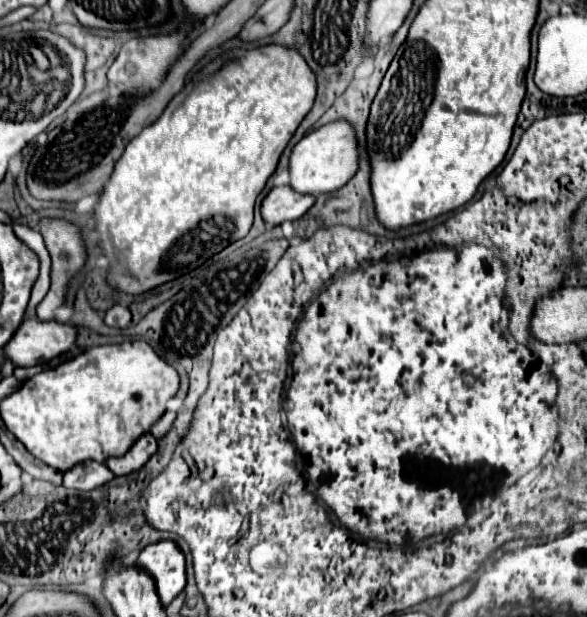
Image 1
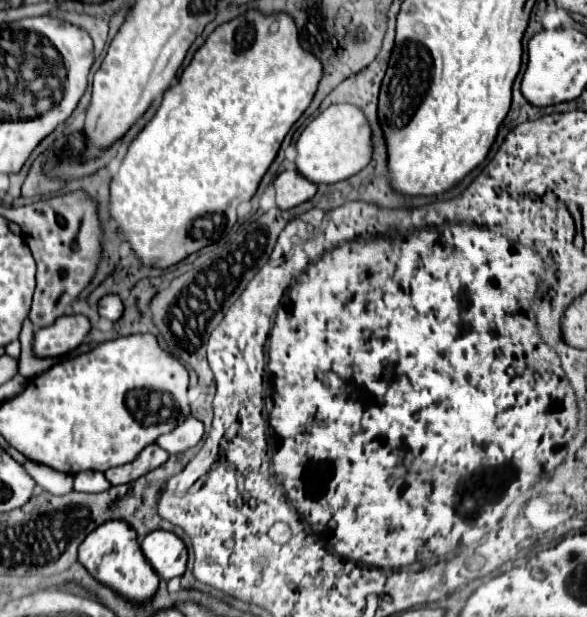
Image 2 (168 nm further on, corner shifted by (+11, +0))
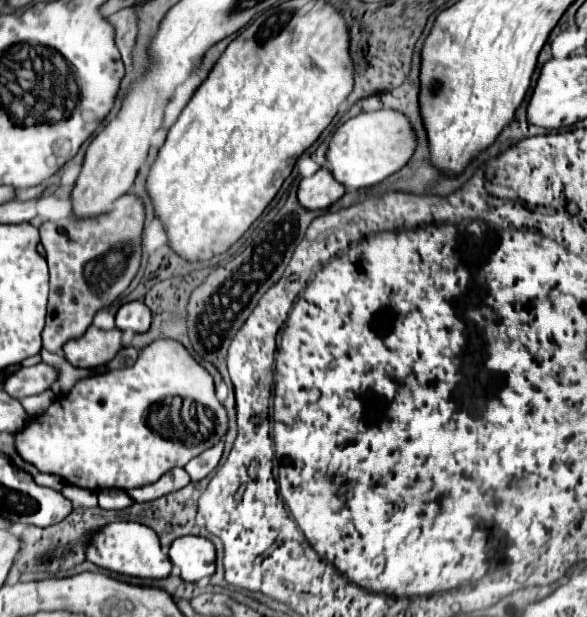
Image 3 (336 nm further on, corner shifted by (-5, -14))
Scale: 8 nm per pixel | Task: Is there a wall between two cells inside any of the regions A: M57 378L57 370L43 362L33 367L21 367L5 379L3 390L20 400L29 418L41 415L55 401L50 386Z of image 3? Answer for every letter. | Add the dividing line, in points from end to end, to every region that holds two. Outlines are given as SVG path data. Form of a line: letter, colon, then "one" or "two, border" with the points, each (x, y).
A: two, border (49, 389), (25, 396), (20, 400)

